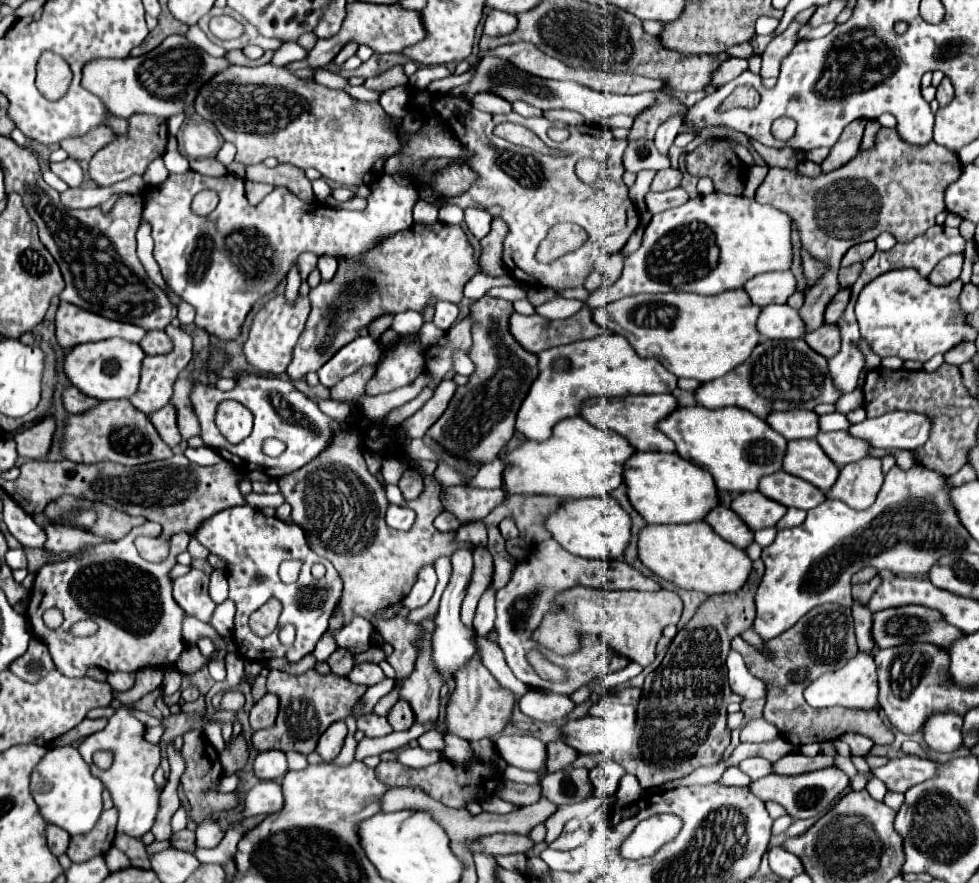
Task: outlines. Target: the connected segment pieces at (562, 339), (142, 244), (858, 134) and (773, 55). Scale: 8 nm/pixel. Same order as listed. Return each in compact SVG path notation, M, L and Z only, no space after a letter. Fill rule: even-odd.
M583 307L569 319L549 321L541 315L511 315L511 333L515 339L531 353L541 353L549 347L567 345L579 339L593 339L595 335L605 333L597 323L591 319L591 309Z
M141 223L139 231L137 231L137 255L143 263L143 267L147 269L147 275L151 277L151 281L157 283L159 289L163 291L167 287L167 283L163 281L163 277L159 273L159 265L153 259L153 239L151 239L151 227L147 227L147 223Z
M857 119L853 123L847 125L847 129L843 129L843 135L839 137L839 141L831 147L831 153L829 157L821 163L821 169L823 171L833 171L845 163L849 163L857 153L859 153L859 143L861 143L861 137L863 137L863 129L865 129L865 123L863 119Z
M793 21L781 35L773 37L773 41L767 45L765 53L763 53L763 67L761 67L761 75L763 77L777 77L779 75L779 65L781 59L787 57L787 53L793 49L793 45L797 43L797 31L799 31L801 23Z

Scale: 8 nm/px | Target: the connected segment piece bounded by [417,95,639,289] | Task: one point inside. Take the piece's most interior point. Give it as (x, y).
(531, 192)

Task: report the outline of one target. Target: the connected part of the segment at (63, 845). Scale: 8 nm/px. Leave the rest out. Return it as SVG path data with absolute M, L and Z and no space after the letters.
M49 823L45 835L47 835L47 843L49 843L49 849L51 849L53 855L59 857L59 855L63 855L67 851L67 843L71 839L71 835L67 835L67 831L63 831L61 827Z

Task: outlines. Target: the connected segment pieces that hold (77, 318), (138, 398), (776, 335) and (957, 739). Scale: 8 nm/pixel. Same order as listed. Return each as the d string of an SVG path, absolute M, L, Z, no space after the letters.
M59 303L57 315L55 315L55 337L61 349L87 343L87 341L111 339L111 337L121 337L125 341L139 343L143 335L145 335L145 329L137 325L105 319L91 311L83 311L73 303Z
M169 325L167 329L167 335L173 343L173 349L169 353L161 353L161 355L147 355L143 359L143 365L141 365L141 381L139 381L139 389L129 397L129 401L133 403L133 407L137 407L139 411L143 411L145 415L151 415L151 411L157 411L161 407L165 407L171 399L171 393L173 393L173 383L177 379L177 375L183 371L183 367L191 361L191 337L179 329L179 327L173 327Z
M785 303L763 307L757 319L757 331L765 339L801 339L805 335L799 313Z
M935 711L923 723L923 739L927 747L941 753L951 753L961 747L963 717L955 711Z

